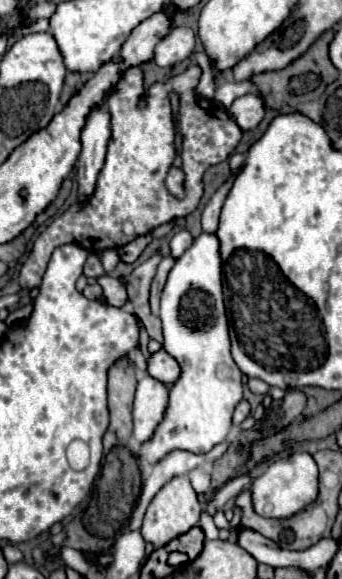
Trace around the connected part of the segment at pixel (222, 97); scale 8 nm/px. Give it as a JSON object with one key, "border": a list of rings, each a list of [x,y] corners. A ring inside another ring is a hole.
{"border":[[[227,78],[225,82],[219,84],[219,88],[215,90],[215,100],[219,104],[223,104],[225,108],[229,108],[233,104],[235,98],[243,96],[243,94],[249,94],[249,92],[257,92],[255,84],[251,80],[243,80],[243,82],[235,82],[231,78]]]}

